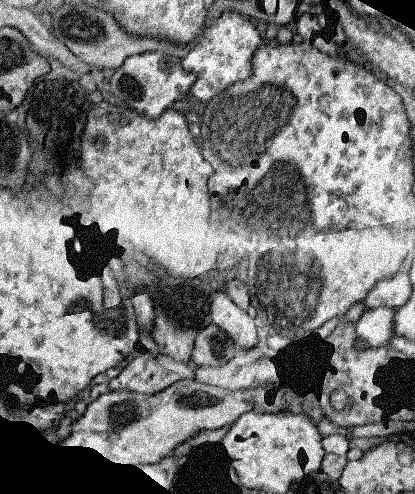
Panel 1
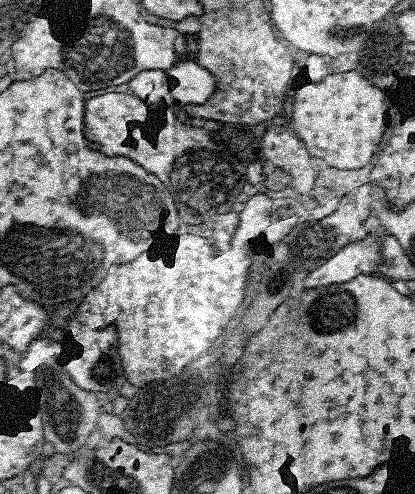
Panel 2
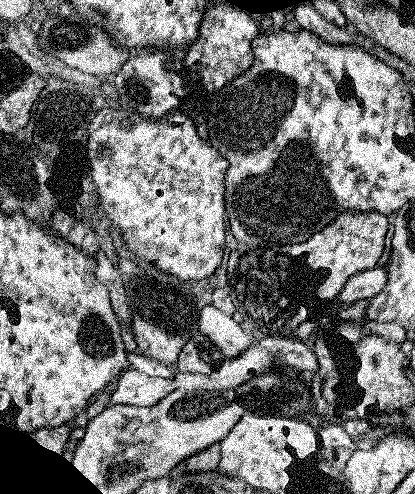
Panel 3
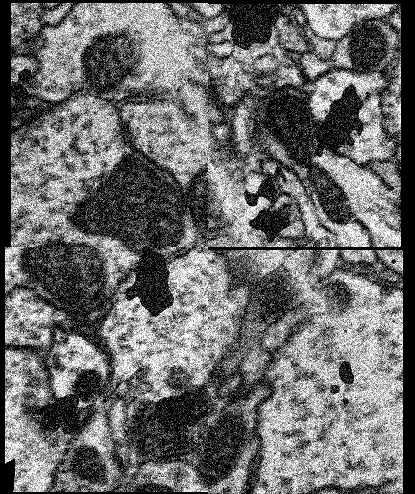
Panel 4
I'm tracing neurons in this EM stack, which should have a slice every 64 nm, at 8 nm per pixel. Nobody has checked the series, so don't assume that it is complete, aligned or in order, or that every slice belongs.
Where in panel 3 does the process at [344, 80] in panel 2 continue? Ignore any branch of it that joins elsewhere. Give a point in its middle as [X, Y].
[272, 454]

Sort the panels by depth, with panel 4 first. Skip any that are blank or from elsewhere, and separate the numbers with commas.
4, 3, 1, 2

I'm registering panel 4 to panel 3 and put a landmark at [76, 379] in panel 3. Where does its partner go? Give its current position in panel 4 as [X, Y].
[371, 307]

